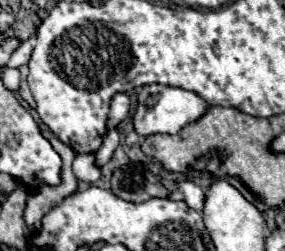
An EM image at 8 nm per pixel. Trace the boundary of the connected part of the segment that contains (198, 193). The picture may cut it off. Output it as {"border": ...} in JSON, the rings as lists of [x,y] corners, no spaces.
{"border":[[[179,182],[177,186],[185,194],[185,202],[189,208],[193,208],[197,212],[201,212],[205,208],[205,192],[199,186],[195,186],[193,182]]]}

